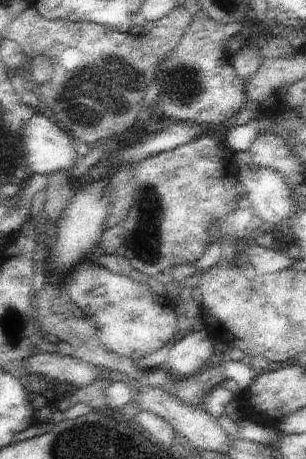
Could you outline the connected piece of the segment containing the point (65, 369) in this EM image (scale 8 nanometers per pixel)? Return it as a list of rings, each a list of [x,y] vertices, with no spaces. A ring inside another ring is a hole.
[[[48,348],[33,351],[24,360],[24,372],[33,372],[46,376],[46,379],[64,380],[80,388],[92,382],[104,379],[106,374],[100,372],[102,368],[92,366],[78,357],[62,355],[62,353]]]

